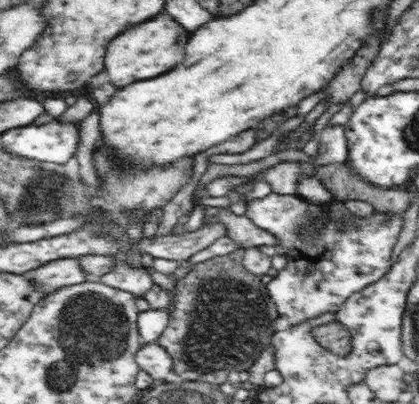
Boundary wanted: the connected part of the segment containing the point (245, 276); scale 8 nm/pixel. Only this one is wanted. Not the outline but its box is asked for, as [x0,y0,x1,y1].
[157,249,279,386]

